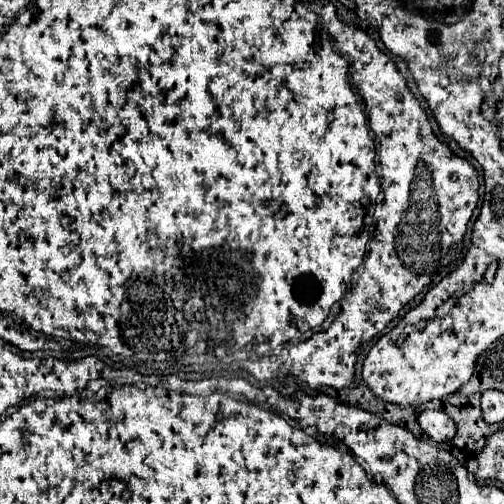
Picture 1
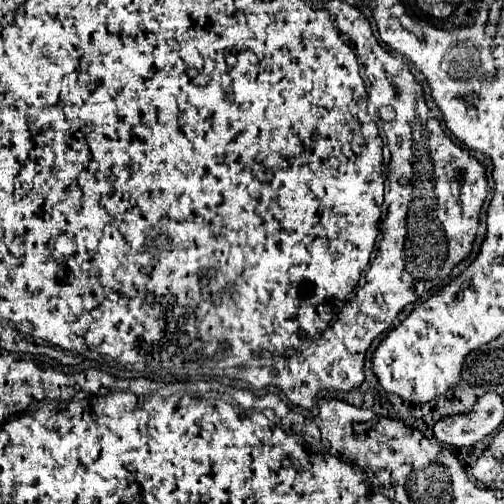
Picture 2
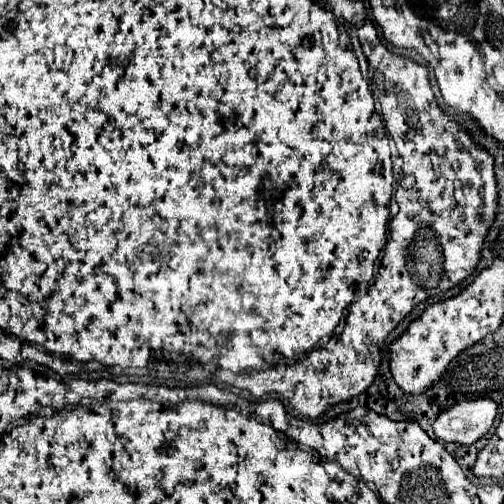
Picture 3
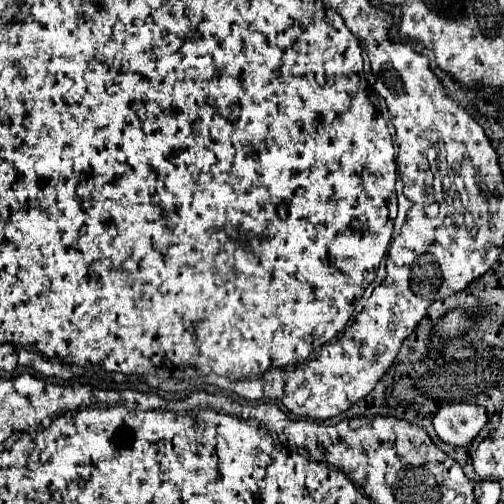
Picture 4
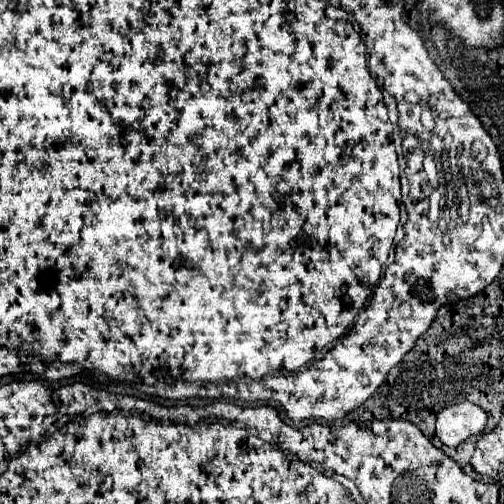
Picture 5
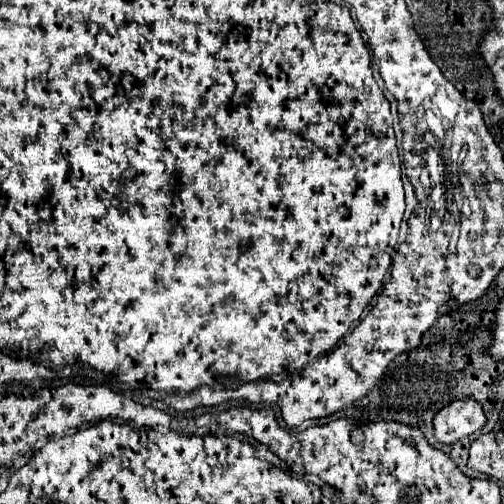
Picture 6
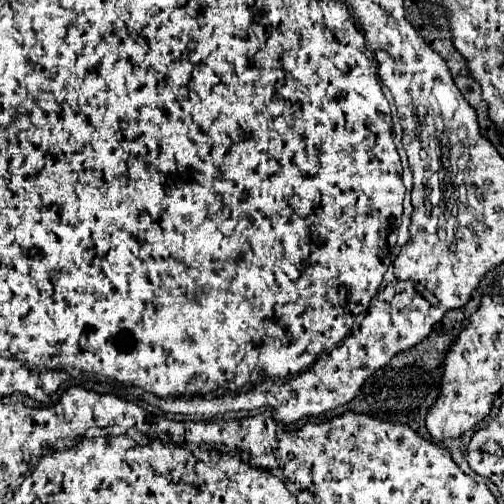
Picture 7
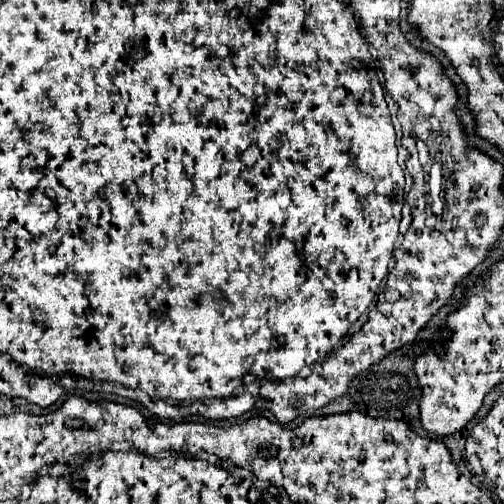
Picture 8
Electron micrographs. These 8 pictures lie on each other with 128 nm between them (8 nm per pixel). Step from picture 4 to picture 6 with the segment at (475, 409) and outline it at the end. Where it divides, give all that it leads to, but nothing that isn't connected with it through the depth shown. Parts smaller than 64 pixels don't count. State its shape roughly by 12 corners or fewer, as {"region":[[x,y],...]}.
{"region":[[456,400],[434,416],[434,434],[454,444],[486,416],[476,400]]}

